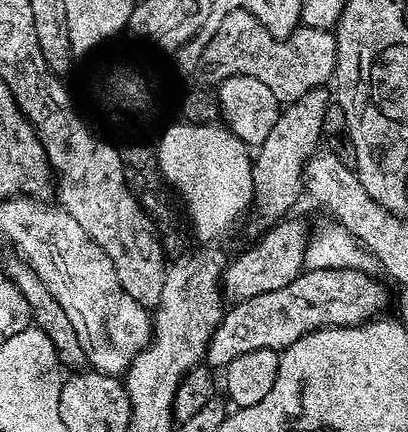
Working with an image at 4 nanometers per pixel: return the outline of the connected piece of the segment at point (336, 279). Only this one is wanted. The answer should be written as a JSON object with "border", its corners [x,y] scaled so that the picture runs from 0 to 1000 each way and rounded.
{"border":[[[743,623],[716,657],[696,667],[676,667],[676,676],[647,676],[637,685],[618,685],[596,699],[576,699],[547,725],[544,741],[505,808],[502,845],[515,852],[551,852],[578,824],[598,824],[630,810],[703,810],[725,787],[748,773],[777,764],[797,764],[801,755],[882,755],[934,729],[946,706],[958,706],[961,681],[946,674],[936,653],[917,646],[914,632],[895,625],[752,625]]]}

